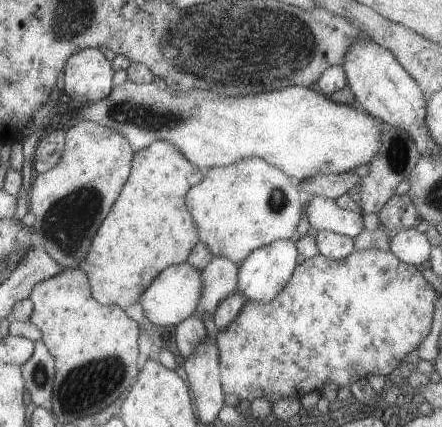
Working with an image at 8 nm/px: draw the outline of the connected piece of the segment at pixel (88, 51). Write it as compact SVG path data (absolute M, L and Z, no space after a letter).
M84 48L76 50L68 57L67 64L64 65L64 79L62 79L62 89L65 91L65 98L74 99L81 103L96 103L99 99L104 99L110 93L110 79L112 79L112 67L110 61L102 55L100 49Z

